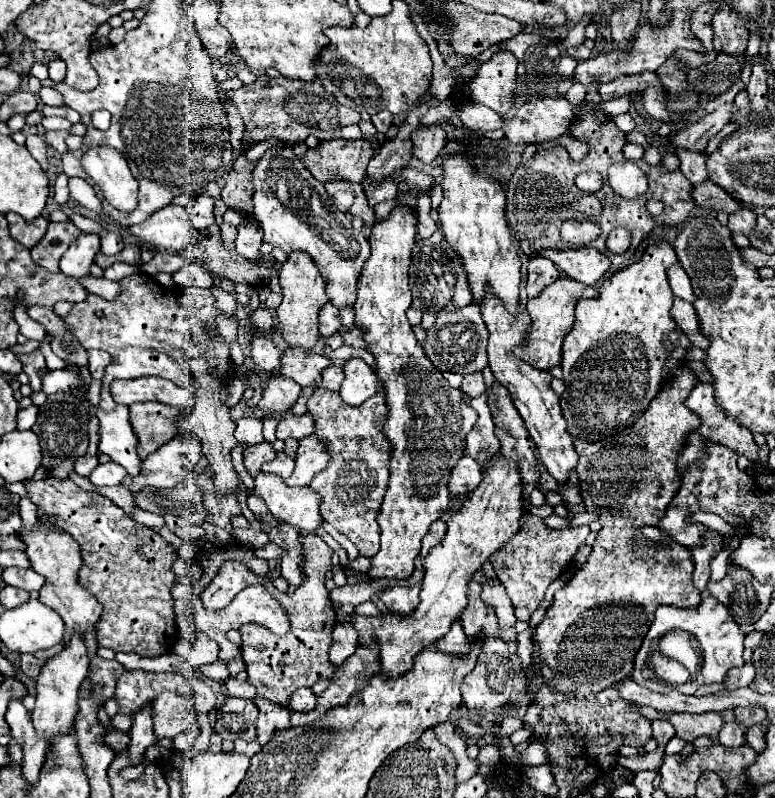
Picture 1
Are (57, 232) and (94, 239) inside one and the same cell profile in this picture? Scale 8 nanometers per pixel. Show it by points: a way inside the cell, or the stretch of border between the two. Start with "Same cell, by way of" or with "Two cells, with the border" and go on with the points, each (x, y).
Two cells, with the border (61, 271), (59, 263), (61, 262), (62, 256), (70, 247), (70, 244), (73, 244), (74, 240), (77, 240), (78, 236), (81, 236), (83, 233)

